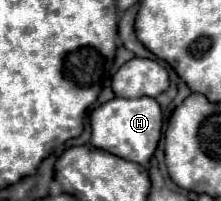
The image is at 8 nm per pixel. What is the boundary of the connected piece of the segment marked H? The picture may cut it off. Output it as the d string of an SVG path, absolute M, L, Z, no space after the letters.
M115 97L91 111L91 145L103 151L109 151L117 157L135 161L139 165L149 163L149 159L155 153L155 147L161 137L161 125L163 115L159 109L159 103L153 97L139 97L139 99L123 99Z

